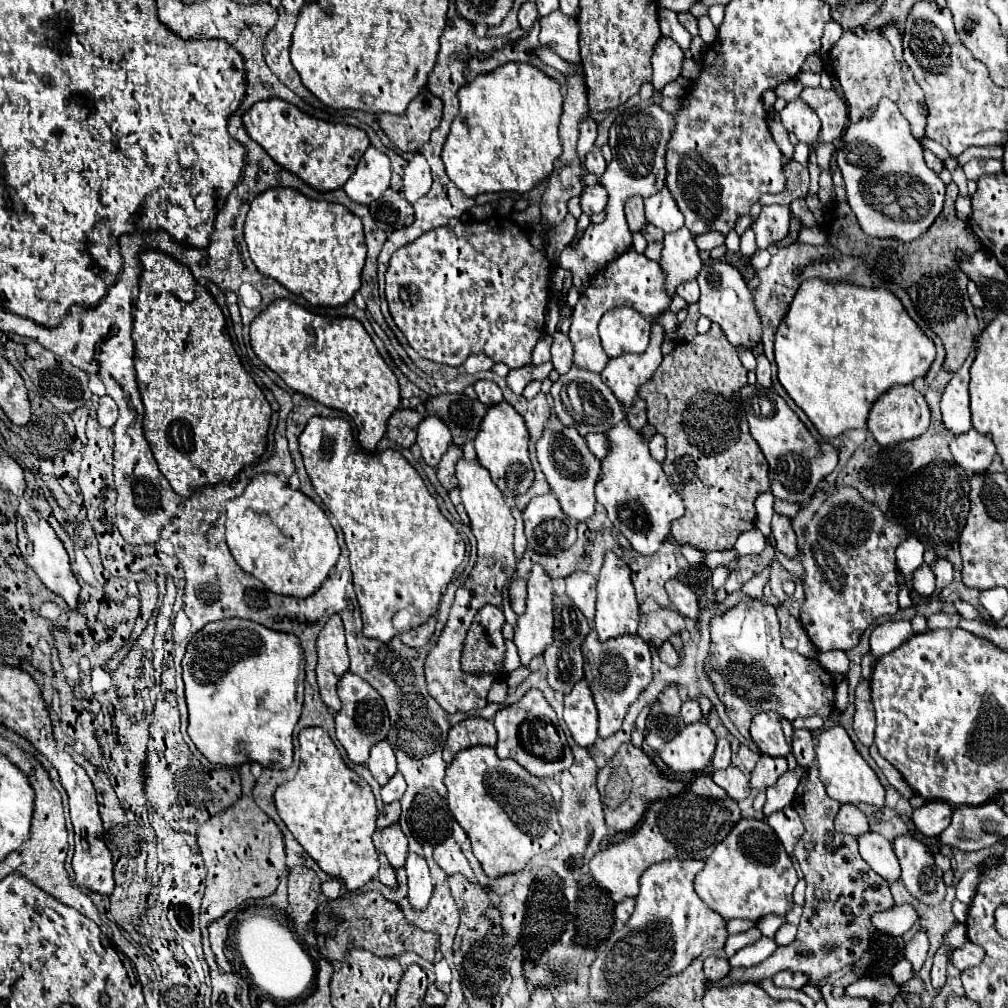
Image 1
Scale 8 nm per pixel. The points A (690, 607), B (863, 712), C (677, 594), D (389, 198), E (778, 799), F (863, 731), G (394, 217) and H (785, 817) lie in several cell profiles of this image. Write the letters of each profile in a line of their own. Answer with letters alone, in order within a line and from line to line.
A C
B F
D G
E
H

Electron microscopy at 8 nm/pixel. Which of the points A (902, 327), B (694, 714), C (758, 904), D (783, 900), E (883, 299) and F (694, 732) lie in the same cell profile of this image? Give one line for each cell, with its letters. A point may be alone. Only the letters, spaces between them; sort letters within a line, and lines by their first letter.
A E
B
C D
F

